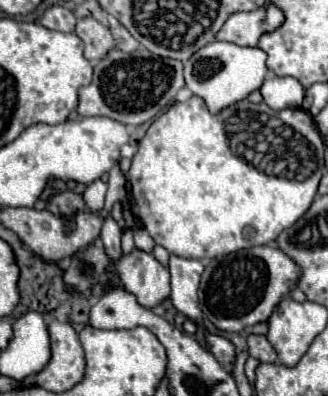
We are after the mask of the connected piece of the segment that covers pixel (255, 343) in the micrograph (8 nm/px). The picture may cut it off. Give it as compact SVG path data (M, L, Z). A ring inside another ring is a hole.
M249 336L247 346L249 346L249 354L259 362L277 362L277 352L267 342L265 336Z

